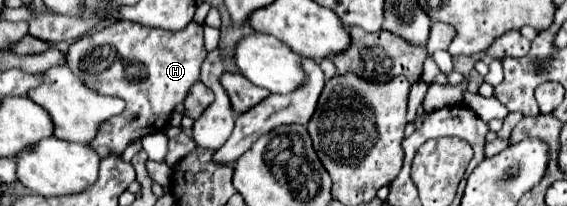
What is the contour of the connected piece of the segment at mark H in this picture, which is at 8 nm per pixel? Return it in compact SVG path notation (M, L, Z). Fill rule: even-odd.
M118 21L112 25L94 31L94 35L84 35L76 43L70 45L66 59L68 67L82 77L82 81L102 93L114 95L126 101L126 109L108 119L96 139L90 143L100 157L122 155L122 151L136 139L142 139L154 131L158 131L170 121L172 111L180 105L188 93L188 89L200 81L200 67L206 57L206 49L202 43L202 25L190 23L182 31L164 31L150 29L130 21ZM94 49L94 69L90 69Z

